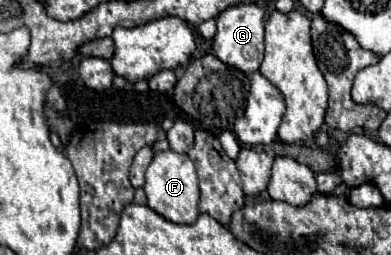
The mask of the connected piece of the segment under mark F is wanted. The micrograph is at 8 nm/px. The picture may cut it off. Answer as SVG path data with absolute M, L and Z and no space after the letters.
M173 150L155 152L153 162L147 168L147 182L145 182L147 206L155 210L159 216L175 222L175 224L193 224L199 216L199 188L197 188L197 172L195 164L189 160L187 154L177 154Z

